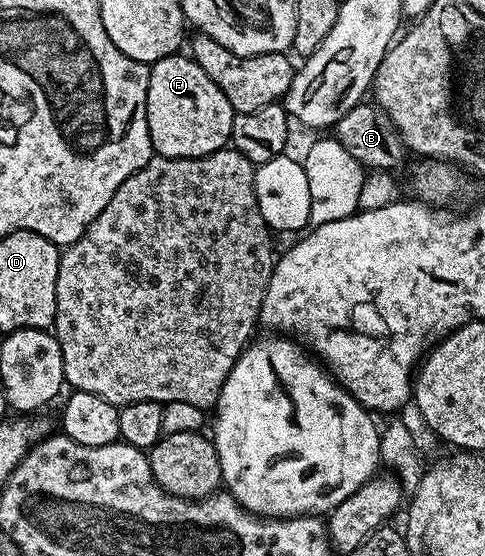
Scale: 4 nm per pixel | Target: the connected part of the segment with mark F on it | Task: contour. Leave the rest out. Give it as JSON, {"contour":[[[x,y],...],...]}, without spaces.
{"contour":[[[173,55],[151,62],[148,71],[148,94],[146,95],[146,119],[152,140],[152,148],[161,157],[205,157],[225,148],[232,139],[232,121],[237,112],[230,107],[230,99],[222,95],[218,83],[198,67],[191,56]]]}

